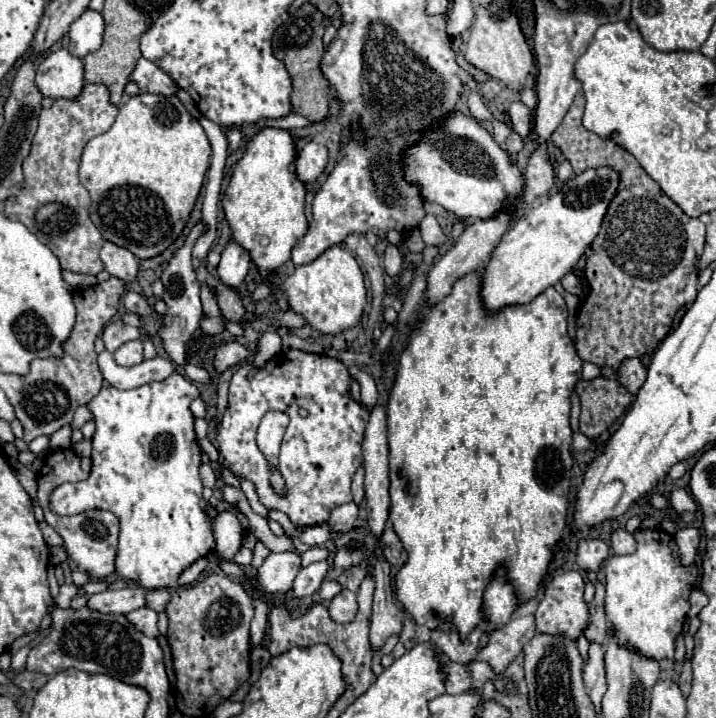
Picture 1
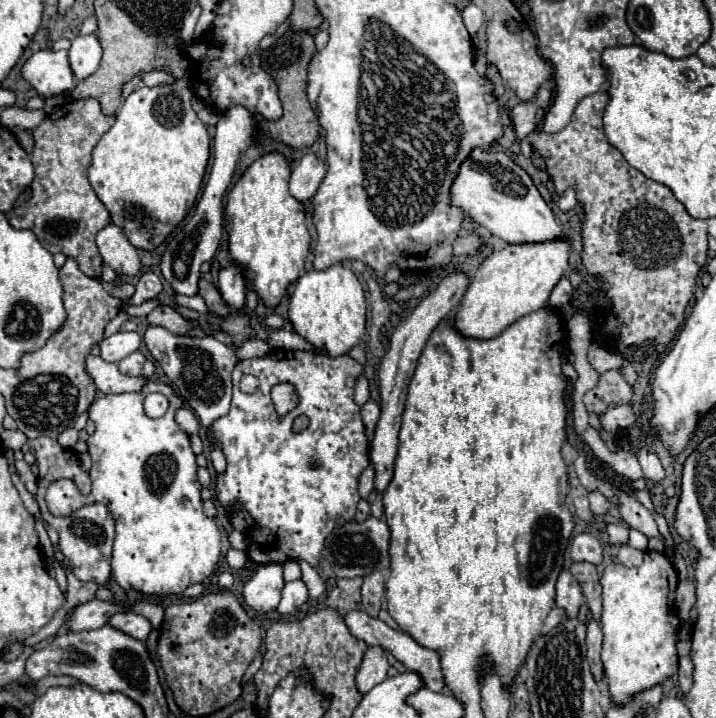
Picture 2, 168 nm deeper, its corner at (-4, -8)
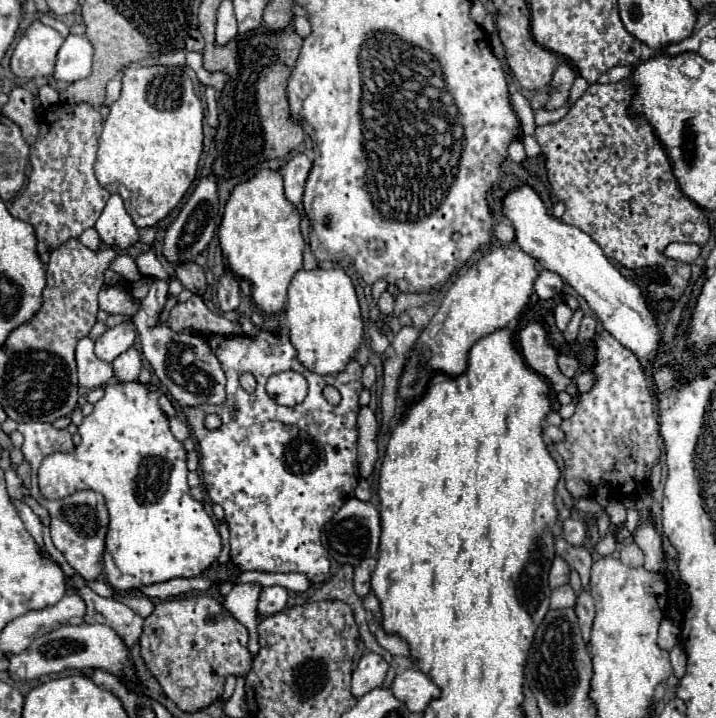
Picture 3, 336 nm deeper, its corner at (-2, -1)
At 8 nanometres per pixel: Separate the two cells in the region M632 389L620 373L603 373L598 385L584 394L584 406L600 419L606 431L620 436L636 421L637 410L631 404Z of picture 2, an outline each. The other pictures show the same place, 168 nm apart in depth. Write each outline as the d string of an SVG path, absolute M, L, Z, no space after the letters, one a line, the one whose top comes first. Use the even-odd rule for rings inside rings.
M603 373L598 385L584 394L584 406L589 413L600 418L610 408L631 404L632 389L632 386L623 379L620 373Z
M618 405L608 409L602 417L600 417L601 425L603 425L606 431L617 434L618 436L629 427L632 426L637 417L637 410L634 411L633 408L636 408L635 405Z

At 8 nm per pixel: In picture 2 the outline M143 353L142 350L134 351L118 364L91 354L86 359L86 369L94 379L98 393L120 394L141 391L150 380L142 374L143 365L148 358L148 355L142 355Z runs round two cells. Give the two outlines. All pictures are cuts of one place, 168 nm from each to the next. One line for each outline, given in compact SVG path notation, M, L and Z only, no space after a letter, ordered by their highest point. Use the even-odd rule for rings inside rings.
M138 350L134 351L131 355L128 355L125 359L118 362L118 368L120 372L131 375L131 376L138 376L142 374L142 368L144 363L146 362L148 355L142 355L144 351Z
M92 354L86 359L86 369L101 394L136 393L150 380L143 374L136 377L126 375L120 372L117 363Z

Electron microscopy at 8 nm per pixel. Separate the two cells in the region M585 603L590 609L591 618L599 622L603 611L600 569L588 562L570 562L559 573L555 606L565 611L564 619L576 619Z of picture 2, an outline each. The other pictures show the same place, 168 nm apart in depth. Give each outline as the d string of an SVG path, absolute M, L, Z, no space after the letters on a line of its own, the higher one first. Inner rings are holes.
M570 562L567 569L577 579L582 587L591 618L599 622L602 616L602 586L600 583L600 569L588 562Z
M562 569L555 586L555 606L565 611L564 619L576 619L585 603L580 583L569 569Z

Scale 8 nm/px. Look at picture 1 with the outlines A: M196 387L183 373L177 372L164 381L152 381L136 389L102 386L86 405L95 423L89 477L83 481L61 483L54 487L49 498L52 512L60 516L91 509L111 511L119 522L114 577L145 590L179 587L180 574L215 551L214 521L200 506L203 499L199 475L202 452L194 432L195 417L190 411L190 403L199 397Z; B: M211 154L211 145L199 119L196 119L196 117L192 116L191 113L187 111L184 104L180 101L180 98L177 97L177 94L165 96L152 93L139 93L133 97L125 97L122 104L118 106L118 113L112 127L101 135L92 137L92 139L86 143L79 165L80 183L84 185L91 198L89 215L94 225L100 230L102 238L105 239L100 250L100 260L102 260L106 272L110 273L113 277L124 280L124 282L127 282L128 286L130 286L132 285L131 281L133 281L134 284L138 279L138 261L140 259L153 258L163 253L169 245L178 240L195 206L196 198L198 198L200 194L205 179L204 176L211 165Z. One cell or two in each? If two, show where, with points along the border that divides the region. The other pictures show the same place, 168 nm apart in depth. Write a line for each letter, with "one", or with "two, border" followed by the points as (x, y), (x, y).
A: one
B: two, border (105, 240), (107, 239), (119, 246), (125, 246), (139, 259)

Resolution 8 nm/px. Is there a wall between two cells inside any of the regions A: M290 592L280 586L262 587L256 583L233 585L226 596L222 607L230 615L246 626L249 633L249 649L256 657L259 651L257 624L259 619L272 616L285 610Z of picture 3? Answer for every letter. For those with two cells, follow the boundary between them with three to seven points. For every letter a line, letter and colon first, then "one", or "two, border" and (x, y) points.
A: two, border (263, 587), (258, 593), (256, 604), (256, 615), (259, 618)

